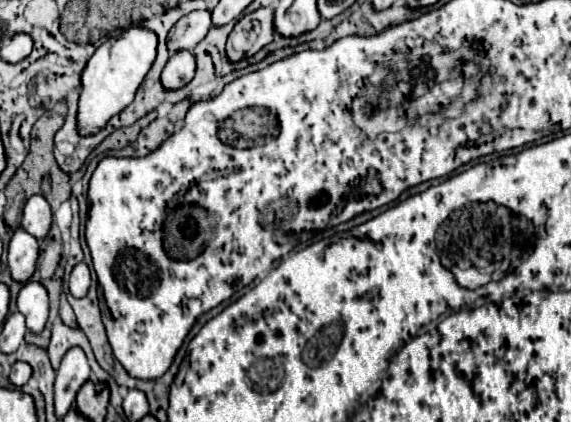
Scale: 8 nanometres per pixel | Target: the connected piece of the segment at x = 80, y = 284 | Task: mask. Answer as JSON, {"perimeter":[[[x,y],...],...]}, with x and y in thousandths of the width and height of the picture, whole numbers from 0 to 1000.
{"perimeter":[[[149,621],[135,626],[121,654],[121,692],[128,706],[145,706],[152,701],[152,687],[156,687],[156,673],[159,673],[159,649],[156,649],[156,635]]]}

